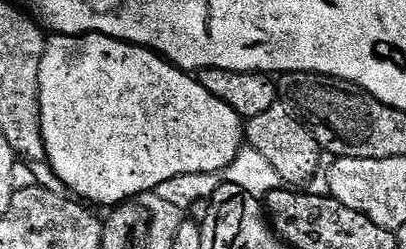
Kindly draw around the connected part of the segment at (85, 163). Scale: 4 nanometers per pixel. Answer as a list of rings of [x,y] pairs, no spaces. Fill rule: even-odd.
[[[81,33],[77,37],[50,36],[46,40],[43,63],[39,67],[39,91],[41,92],[39,103],[41,104],[45,161],[53,168],[54,175],[66,185],[64,188],[74,198],[85,203],[92,203],[94,206],[116,207],[130,199],[140,198],[137,197],[140,193],[152,194],[159,187],[159,183],[167,183],[167,179],[175,179],[179,175],[219,171],[233,162],[245,141],[243,118],[234,109],[227,107],[227,103],[223,103],[223,99],[215,99],[215,95],[211,95],[211,91],[207,91],[207,87],[203,87],[192,72],[172,65],[161,54],[155,53],[151,49],[145,49],[141,45],[132,45],[119,39],[111,39],[102,33]]]

